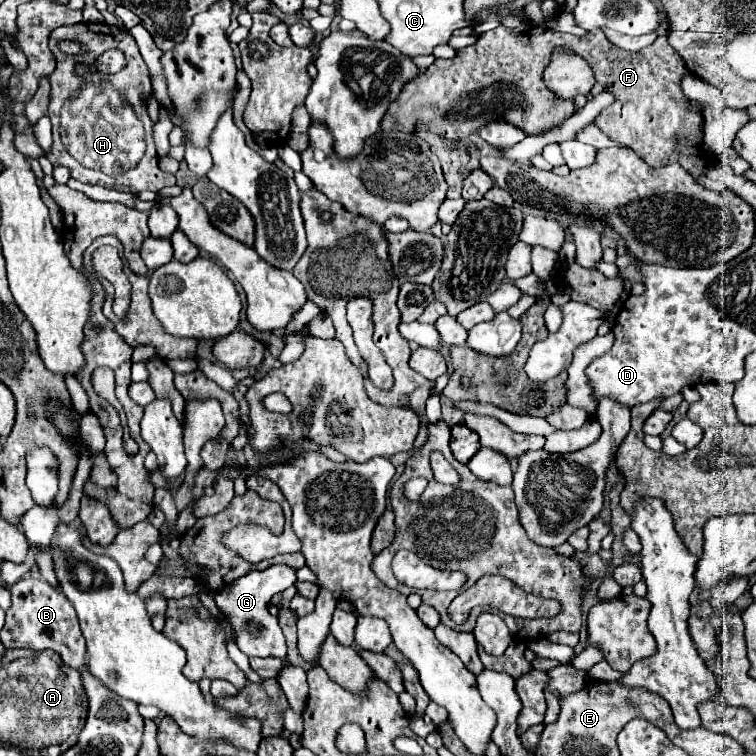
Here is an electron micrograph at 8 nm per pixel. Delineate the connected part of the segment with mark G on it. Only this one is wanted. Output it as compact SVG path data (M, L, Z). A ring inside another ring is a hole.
M271 565L263 571L249 571L245 577L239 577L237 581L225 585L225 589L215 591L215 601L219 611L225 613L233 633L235 633L235 643L237 647L249 655L249 657L277 657L286 660L287 645L283 631L277 623L277 617L273 617L267 611L267 605L273 595L283 593L287 587L295 583L295 573L287 565ZM221 601L221 605L219 605Z

